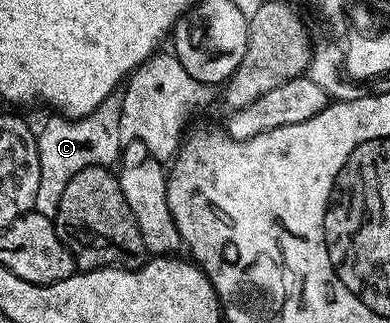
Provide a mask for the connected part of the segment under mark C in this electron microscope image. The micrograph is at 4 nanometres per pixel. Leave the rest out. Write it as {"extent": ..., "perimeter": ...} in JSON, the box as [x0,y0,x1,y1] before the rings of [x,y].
{"extent":[34,93,123,220],"perimeter":[[[114,93],[104,99],[92,111],[81,119],[71,119],[62,115],[51,115],[42,131],[38,132],[39,149],[39,188],[36,194],[34,210],[48,219],[54,220],[58,213],[59,201],[67,184],[79,173],[80,169],[89,167],[109,167],[118,162],[123,150],[121,126],[121,95]]]}

